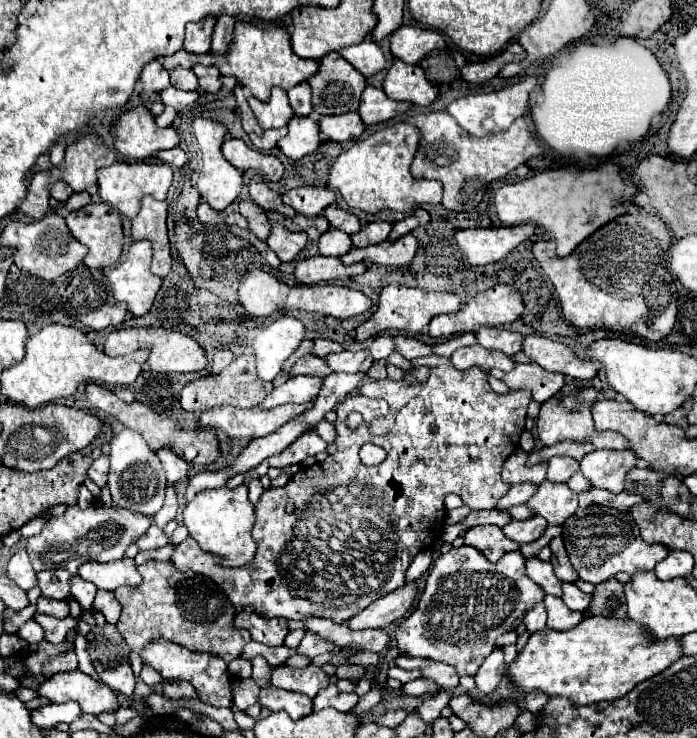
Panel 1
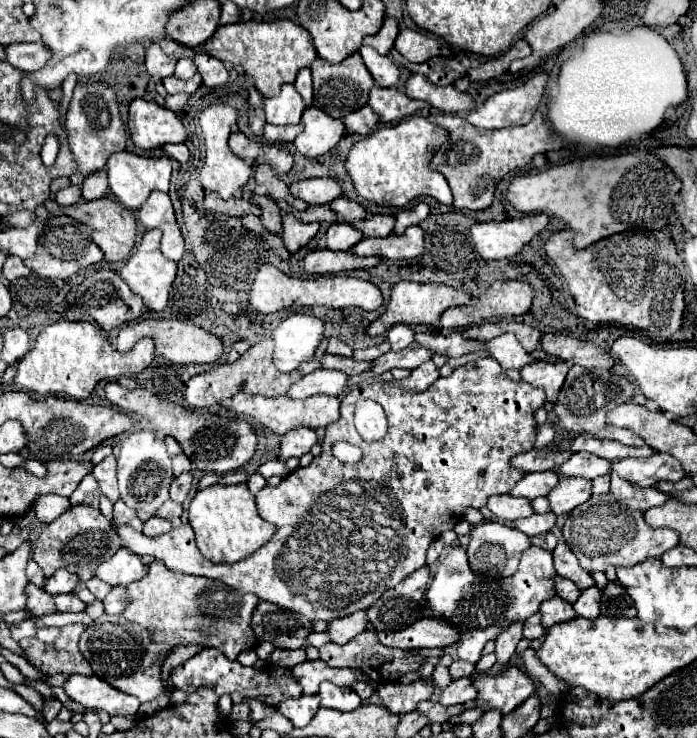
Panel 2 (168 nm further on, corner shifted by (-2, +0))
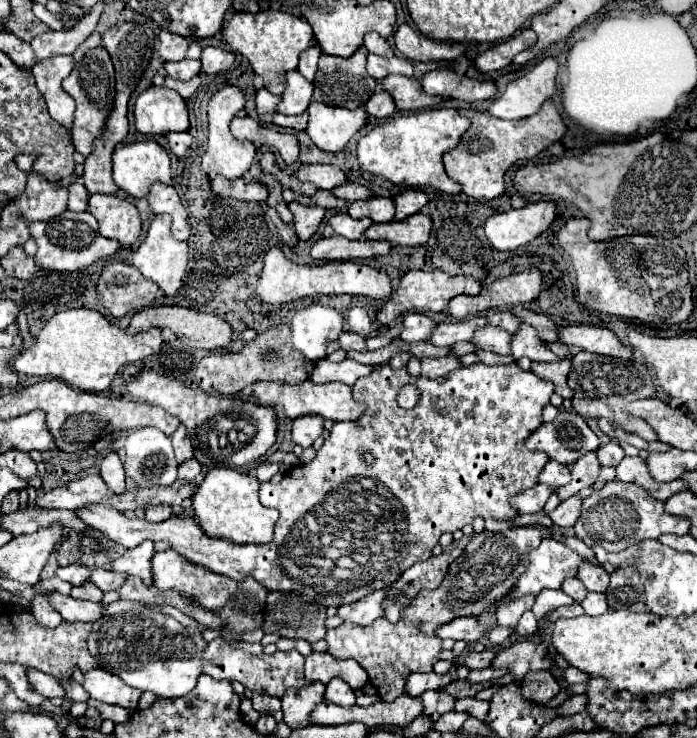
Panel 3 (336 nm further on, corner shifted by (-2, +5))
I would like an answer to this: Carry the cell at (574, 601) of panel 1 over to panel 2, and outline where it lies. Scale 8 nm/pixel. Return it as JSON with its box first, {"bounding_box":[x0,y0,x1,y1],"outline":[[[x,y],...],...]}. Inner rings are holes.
{"bounding_box":[572,587,602,619],"outline":[[[590,587],[590,589],[584,589],[578,597],[578,601],[572,605],[576,609],[576,613],[580,617],[586,617],[586,619],[594,619],[600,615],[600,595],[602,591],[598,587]]]}

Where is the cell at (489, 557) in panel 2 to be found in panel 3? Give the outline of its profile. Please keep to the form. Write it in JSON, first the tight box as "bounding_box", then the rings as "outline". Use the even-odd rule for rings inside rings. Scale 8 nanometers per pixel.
{"bounding_box":[328,526,542,702],"outline":[[[534,526],[512,528],[502,534],[476,534],[468,542],[466,554],[450,564],[438,590],[420,590],[406,612],[400,614],[396,624],[380,618],[368,626],[344,622],[338,628],[328,630],[328,654],[360,662],[360,666],[368,672],[370,682],[376,686],[380,700],[392,702],[404,692],[404,684],[410,674],[432,672],[432,664],[442,652],[442,640],[436,636],[436,630],[458,616],[480,616],[498,606],[524,574],[528,566],[528,552],[534,550],[540,540],[542,532]]]}

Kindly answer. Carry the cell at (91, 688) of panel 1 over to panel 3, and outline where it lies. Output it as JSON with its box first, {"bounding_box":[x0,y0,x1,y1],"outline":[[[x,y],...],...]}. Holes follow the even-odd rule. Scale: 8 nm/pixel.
{"bounding_box":[84,668,142,710],"outline":[[[94,668],[86,674],[84,690],[90,694],[90,698],[106,704],[116,704],[126,710],[136,710],[142,696],[140,690],[128,686],[120,676],[110,674],[104,668]]]}

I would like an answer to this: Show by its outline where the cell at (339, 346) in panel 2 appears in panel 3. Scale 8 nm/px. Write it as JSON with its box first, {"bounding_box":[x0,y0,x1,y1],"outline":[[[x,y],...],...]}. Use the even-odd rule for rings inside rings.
{"bounding_box":[338,332,366,352],"outline":[[[344,332],[344,334],[340,334],[338,340],[340,340],[340,348],[344,348],[344,350],[358,350],[358,352],[366,350],[366,338],[362,338],[360,334]]]}

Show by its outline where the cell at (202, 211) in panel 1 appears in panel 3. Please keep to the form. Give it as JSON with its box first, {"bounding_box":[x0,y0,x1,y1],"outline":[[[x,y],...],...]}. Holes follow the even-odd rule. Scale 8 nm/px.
{"bounding_box":[212,176,268,202],"outline":[[[218,176],[218,182],[212,182],[212,190],[218,190],[220,194],[232,196],[236,200],[248,200],[248,202],[266,202],[268,190],[264,184],[258,180],[248,180],[248,178],[236,178],[236,180],[226,180]]]}

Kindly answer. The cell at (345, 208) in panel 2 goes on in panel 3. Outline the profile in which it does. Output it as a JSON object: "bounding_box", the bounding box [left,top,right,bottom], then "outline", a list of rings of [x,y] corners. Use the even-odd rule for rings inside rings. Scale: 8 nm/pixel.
{"bounding_box":[332,182,372,202],"outline":[[[344,182],[340,184],[338,188],[332,190],[338,198],[342,200],[348,200],[348,202],[356,202],[356,200],[368,200],[372,196],[370,188],[362,186],[362,184],[356,184],[356,182]]]}

